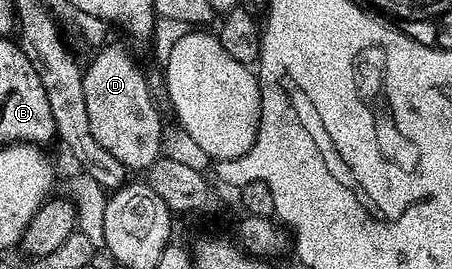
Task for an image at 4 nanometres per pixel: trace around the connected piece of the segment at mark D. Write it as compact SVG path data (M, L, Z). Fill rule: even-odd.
M106 42L96 48L97 56L83 67L83 101L87 101L87 121L91 123L91 133L107 153L121 161L127 169L133 167L148 168L162 154L161 151L161 115L157 112L150 90L146 72L137 68L133 55L121 43Z

